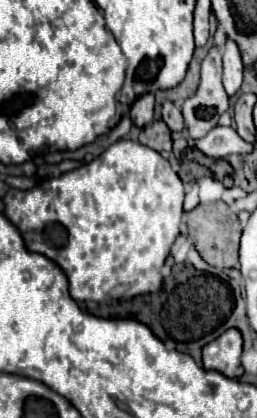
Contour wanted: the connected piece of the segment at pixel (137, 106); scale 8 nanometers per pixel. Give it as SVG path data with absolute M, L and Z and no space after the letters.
M145 93L133 103L131 119L133 119L133 123L137 127L143 127L143 125L147 125L153 119L153 103L155 103L153 93Z

